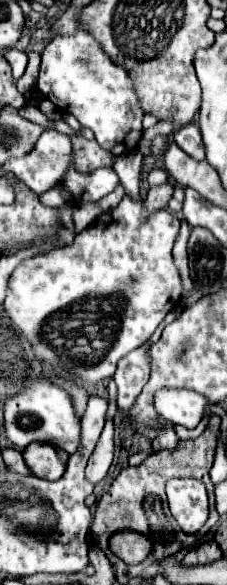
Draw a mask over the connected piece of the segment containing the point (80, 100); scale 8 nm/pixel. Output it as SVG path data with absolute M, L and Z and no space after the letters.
M82 27L78 29L76 35L72 37L54 37L46 49L42 51L42 65L40 65L40 75L38 75L38 89L40 93L50 99L60 111L74 115L82 127L92 129L98 145L108 151L134 151L138 149L136 145L142 139L142 117L144 111L138 107L138 95L134 95L130 77L126 75L124 67L118 67L108 59L108 55L94 43L92 35L86 35Z

